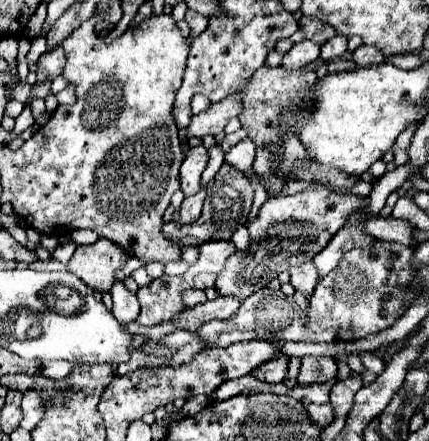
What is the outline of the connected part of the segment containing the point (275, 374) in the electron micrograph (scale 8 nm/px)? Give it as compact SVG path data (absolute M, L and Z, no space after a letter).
M281 354L281 358L273 358L273 362L265 362L265 366L259 366L251 372L253 378L257 378L259 382L267 382L267 384L277 384L283 382L287 376L287 356Z

